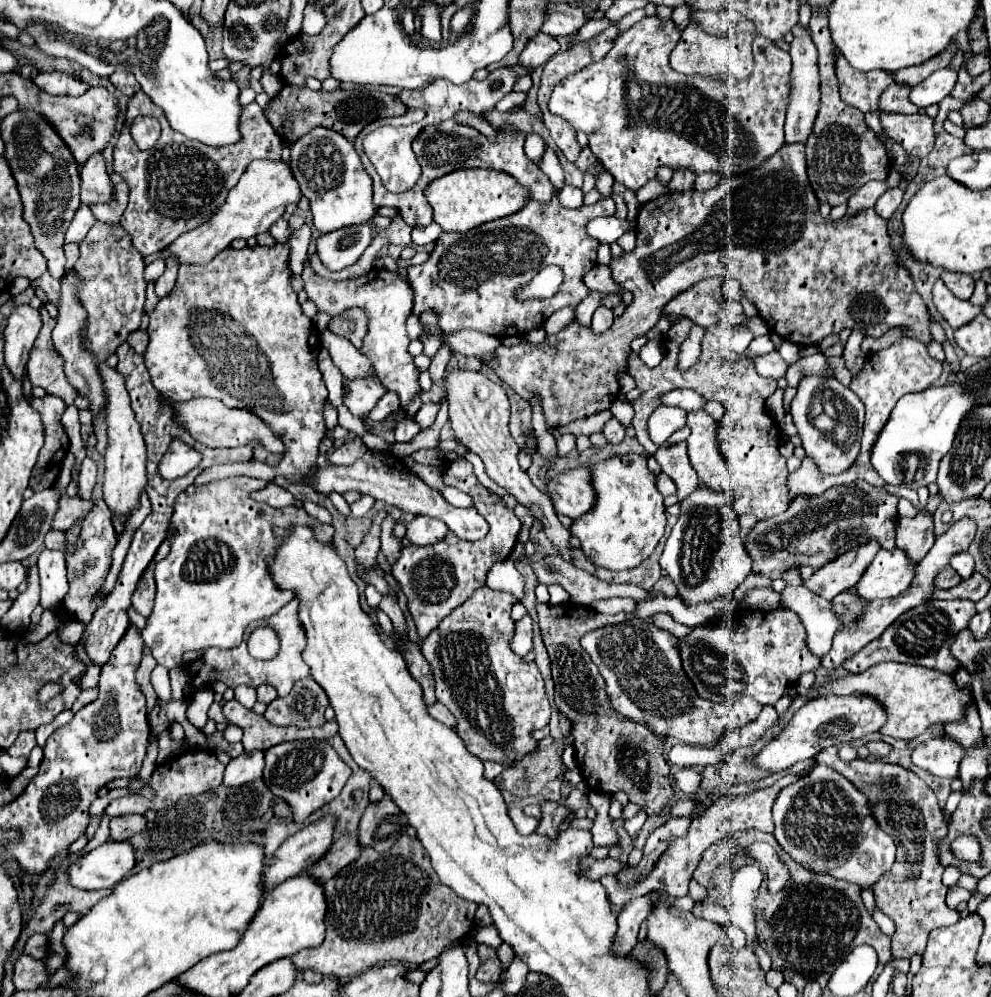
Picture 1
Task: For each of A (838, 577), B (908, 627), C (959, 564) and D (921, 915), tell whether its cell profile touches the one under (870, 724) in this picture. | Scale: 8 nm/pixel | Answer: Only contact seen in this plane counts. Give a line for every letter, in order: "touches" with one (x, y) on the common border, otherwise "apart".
A: apart
B: apart
C: apart
D: touches (825, 748)

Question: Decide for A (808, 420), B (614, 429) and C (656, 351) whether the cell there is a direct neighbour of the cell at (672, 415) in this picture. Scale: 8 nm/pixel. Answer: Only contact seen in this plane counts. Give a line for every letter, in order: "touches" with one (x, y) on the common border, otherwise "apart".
A: apart
B: apart
C: apart

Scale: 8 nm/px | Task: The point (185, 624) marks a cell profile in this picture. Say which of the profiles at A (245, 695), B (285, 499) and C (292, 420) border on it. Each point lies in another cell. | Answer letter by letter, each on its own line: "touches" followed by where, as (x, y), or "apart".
A: apart
B: touches (265, 502)
C: touches (233, 475)

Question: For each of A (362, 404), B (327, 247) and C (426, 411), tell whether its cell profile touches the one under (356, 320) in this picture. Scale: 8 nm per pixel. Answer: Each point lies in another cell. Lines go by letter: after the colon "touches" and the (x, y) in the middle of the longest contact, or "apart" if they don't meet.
A: apart
B: apart
C: apart

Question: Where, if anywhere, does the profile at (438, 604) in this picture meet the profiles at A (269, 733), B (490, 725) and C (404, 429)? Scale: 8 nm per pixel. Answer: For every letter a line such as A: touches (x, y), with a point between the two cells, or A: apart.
A: apart
B: touches (452, 610)
C: apart

